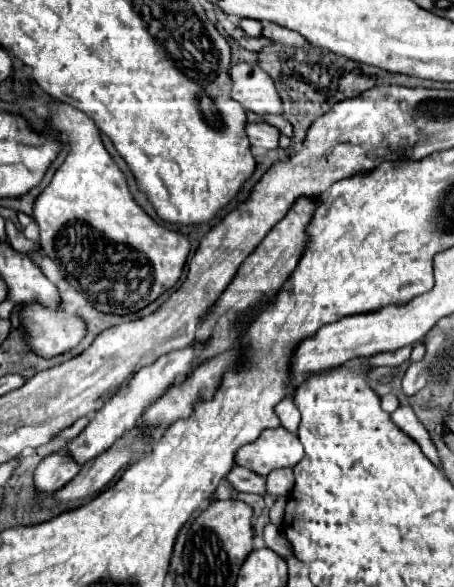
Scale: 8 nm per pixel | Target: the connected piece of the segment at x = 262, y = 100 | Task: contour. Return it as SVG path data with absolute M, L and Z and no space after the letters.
M234 64L230 68L232 100L256 114L282 114L282 100L272 78L258 64Z

